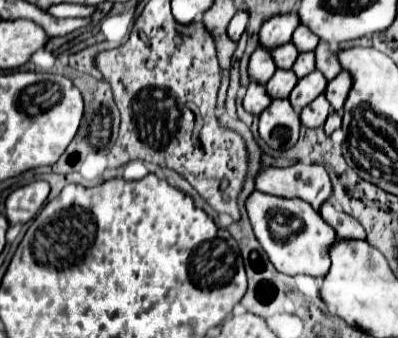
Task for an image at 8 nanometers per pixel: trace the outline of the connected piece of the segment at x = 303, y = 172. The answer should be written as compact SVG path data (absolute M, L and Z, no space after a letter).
M299 161L291 167L285 167L285 169L279 169L279 167L261 169L261 173L255 179L255 187L257 187L257 191L265 191L267 195L279 195L279 197L285 197L285 199L295 199L295 197L303 199L303 201L311 203L311 207L315 211L319 211L319 207L333 193L331 181L329 181L329 175L327 175L325 167L319 165L319 163L303 163L303 161Z

